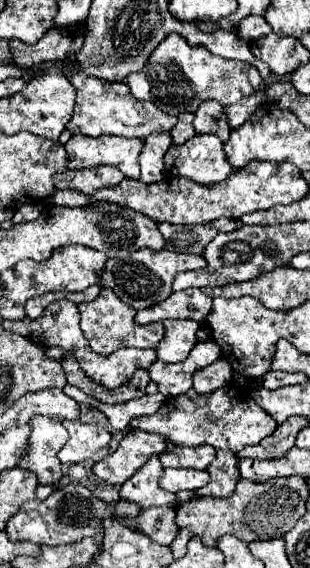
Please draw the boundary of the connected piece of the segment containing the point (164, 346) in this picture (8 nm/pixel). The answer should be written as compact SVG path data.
M167 319L162 322L165 326L165 336L157 346L159 360L163 362L183 362L197 343L200 324L193 320Z

